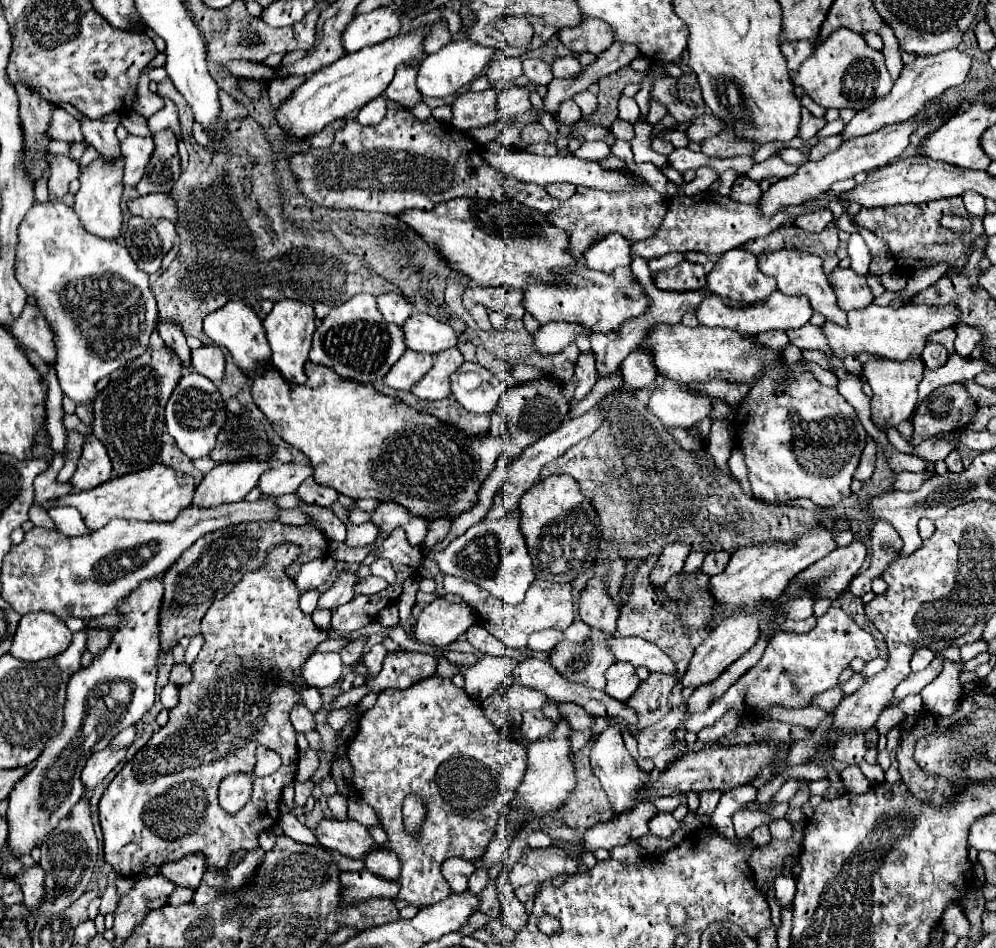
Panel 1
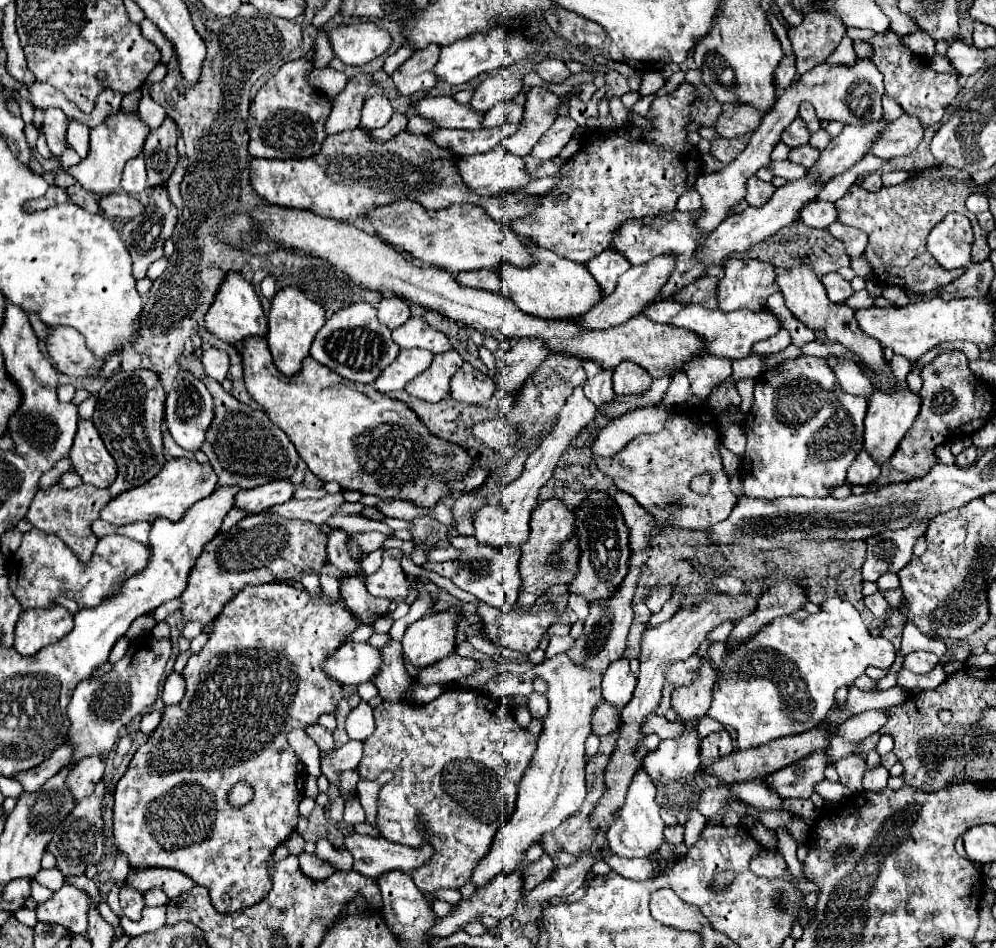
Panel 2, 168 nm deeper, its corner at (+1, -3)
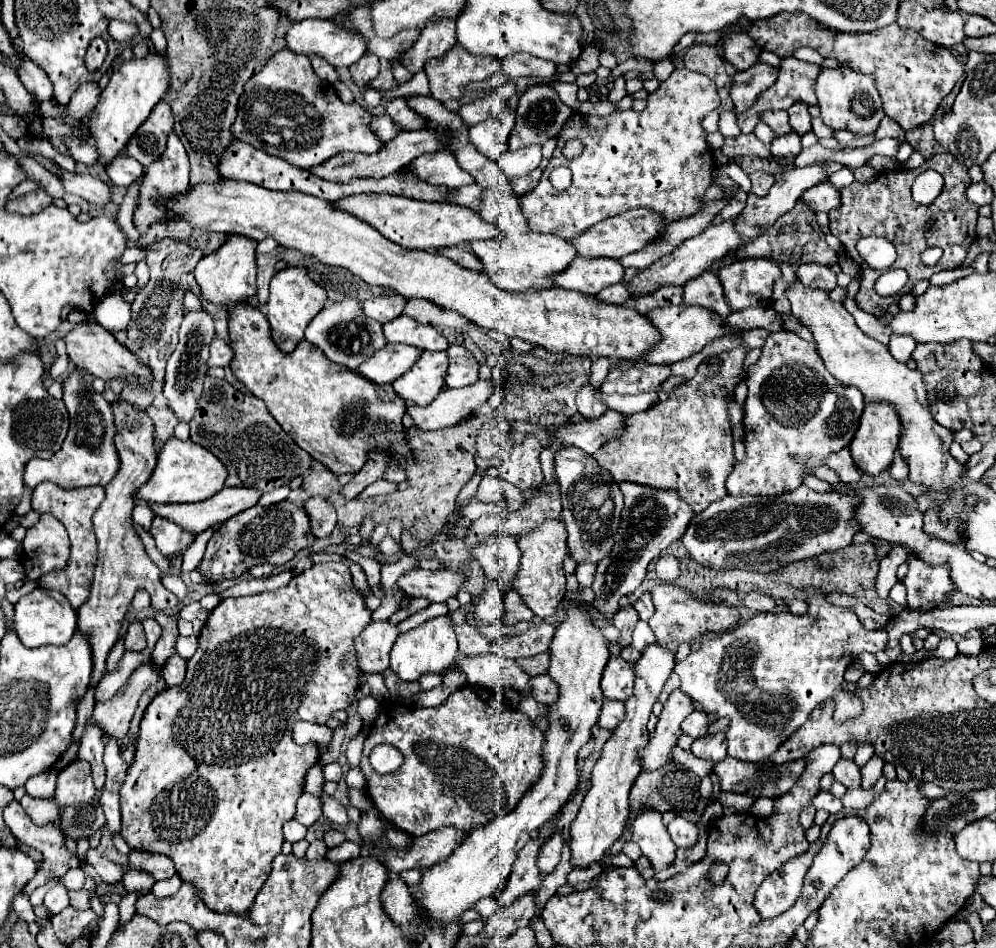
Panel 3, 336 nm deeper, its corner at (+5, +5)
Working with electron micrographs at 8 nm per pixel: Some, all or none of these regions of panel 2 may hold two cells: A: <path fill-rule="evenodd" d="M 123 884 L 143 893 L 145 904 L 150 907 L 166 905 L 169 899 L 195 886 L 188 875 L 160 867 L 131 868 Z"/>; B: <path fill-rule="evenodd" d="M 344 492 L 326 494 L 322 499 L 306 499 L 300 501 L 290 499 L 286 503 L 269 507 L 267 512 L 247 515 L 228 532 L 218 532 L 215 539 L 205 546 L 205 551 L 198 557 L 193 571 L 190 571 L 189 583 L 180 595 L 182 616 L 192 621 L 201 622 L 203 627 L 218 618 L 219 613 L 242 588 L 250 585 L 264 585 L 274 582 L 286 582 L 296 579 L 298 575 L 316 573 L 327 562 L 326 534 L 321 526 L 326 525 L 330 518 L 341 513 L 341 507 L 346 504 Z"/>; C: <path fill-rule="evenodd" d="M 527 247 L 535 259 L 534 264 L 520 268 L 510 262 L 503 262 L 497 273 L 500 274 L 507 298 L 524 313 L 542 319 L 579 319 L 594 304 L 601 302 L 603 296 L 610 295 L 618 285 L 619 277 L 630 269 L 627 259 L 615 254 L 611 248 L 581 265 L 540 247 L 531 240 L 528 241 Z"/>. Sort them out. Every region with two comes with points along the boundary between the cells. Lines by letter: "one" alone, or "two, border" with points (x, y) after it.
A: two, border (143, 894), (150, 888), (158, 887), (168, 900)
B: two, border (266, 512), (274, 512), (287, 518), (300, 518), (320, 526)
C: two, border (585, 265), (586, 270), (597, 284), (602, 296)

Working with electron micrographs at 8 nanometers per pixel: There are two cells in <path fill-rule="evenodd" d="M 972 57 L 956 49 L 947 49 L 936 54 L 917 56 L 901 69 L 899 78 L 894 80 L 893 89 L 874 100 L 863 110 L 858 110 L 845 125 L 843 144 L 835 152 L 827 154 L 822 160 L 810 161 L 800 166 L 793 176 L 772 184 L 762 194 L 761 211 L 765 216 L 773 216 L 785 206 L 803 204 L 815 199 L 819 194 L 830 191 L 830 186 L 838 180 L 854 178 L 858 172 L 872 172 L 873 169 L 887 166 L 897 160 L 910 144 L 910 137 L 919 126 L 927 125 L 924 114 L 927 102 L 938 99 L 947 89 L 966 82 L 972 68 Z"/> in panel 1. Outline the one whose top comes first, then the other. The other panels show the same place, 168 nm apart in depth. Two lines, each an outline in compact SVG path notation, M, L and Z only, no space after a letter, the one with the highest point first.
M947 49L936 54L917 56L913 62L907 62L901 69L899 78L894 80L893 89L874 100L863 110L858 110L845 125L842 136L847 141L856 136L863 136L878 131L883 126L906 122L917 113L924 112L927 102L938 99L947 89L966 82L966 76L972 68L972 57L956 49Z
M924 112L917 113L906 122L888 124L871 134L856 136L856 138L843 141L840 148L827 154L822 160L810 161L800 166L793 176L789 176L772 184L767 192L762 194L760 201L761 211L765 216L773 216L785 206L803 204L803 201L815 199L819 194L830 191L830 186L838 180L854 178L858 172L872 172L873 169L887 166L897 160L905 148L910 144L910 137L919 126L927 125L929 120Z

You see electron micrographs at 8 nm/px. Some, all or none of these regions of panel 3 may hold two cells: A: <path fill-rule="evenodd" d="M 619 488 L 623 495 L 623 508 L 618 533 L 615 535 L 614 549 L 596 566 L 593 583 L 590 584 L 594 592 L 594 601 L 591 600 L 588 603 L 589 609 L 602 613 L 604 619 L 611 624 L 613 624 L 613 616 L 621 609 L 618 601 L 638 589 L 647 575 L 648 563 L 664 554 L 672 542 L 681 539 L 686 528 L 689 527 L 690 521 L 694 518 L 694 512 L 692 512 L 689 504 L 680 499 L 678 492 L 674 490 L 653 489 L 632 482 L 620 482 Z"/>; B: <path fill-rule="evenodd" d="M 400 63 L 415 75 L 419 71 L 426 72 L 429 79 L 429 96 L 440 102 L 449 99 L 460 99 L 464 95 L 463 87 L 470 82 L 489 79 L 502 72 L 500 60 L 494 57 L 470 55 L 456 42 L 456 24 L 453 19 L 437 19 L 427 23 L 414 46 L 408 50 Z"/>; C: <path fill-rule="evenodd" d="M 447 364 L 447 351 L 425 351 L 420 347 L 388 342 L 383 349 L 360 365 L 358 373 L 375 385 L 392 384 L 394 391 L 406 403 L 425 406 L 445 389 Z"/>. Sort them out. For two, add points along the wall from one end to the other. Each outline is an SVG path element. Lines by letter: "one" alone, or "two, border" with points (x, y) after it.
A: one
B: two, border (457, 44), (441, 57), (431, 57), (425, 63), (423, 70)
C: two, border (423, 350), (417, 361), (394, 384)

